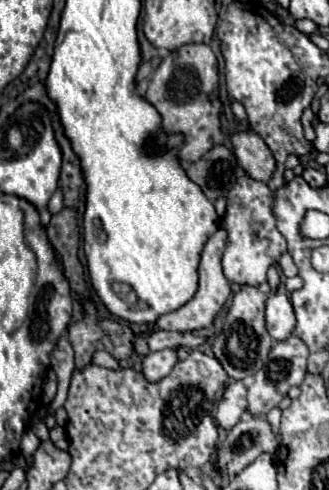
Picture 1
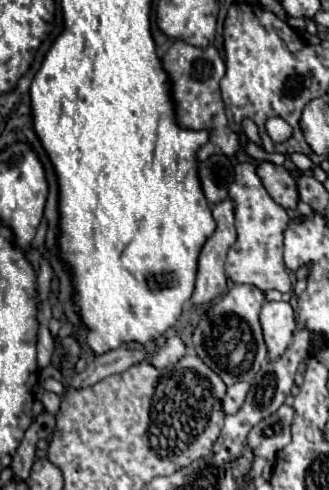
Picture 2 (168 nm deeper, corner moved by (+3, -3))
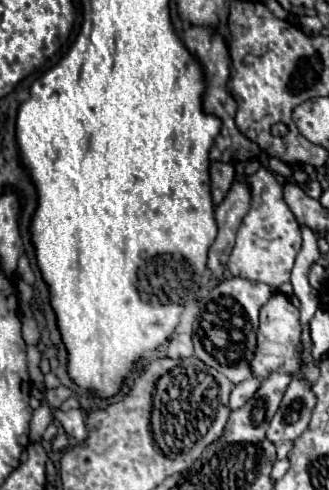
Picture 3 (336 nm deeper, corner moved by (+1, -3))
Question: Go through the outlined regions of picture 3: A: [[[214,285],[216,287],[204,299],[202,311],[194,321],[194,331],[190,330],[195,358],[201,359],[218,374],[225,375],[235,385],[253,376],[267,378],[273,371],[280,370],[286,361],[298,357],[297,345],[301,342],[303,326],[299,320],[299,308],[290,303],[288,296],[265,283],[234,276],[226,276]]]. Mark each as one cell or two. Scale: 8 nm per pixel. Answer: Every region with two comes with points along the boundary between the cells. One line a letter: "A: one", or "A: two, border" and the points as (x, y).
A: two, border (275, 291), (260, 307), (258, 312), (256, 347), (250, 364), (253, 375)

